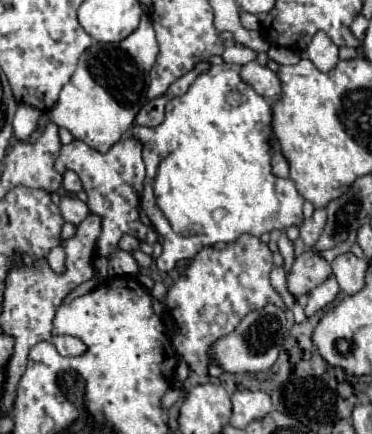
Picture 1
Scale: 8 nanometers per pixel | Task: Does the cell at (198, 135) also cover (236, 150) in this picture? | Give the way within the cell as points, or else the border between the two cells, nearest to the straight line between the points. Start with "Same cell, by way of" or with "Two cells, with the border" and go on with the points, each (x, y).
Same cell, by way of (218, 146)

